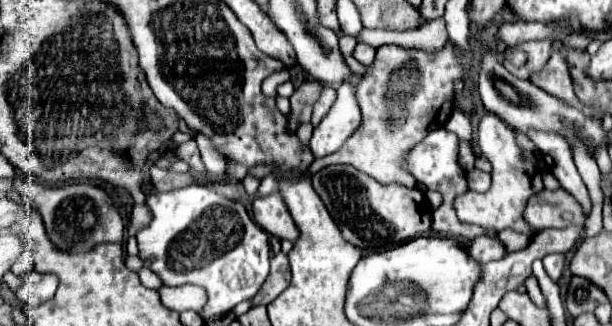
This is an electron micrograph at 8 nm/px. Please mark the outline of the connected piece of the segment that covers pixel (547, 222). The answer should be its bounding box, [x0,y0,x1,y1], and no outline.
[524,188,586,231]

